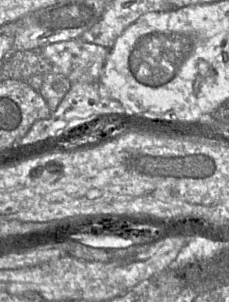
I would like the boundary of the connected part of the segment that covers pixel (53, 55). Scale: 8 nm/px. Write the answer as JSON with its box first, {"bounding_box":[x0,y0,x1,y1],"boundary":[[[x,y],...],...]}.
{"bounding_box":[41,38,109,82],"boundary":[[[78,38],[46,45],[41,52],[71,82],[99,82],[109,50]]]}

